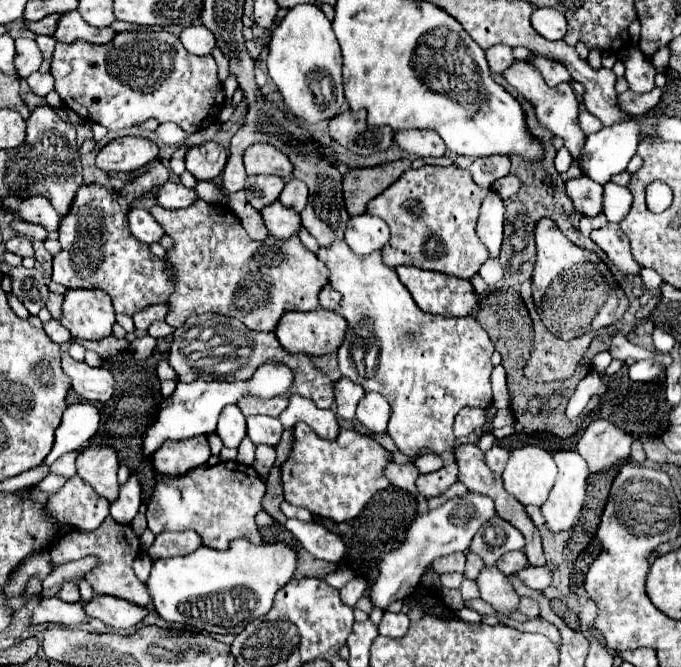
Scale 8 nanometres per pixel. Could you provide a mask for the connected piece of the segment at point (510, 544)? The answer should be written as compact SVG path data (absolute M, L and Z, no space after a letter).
M493 516L477 530L469 550L475 552L485 562L485 566L495 566L501 554L511 550L523 550L523 546L523 534L503 518Z

